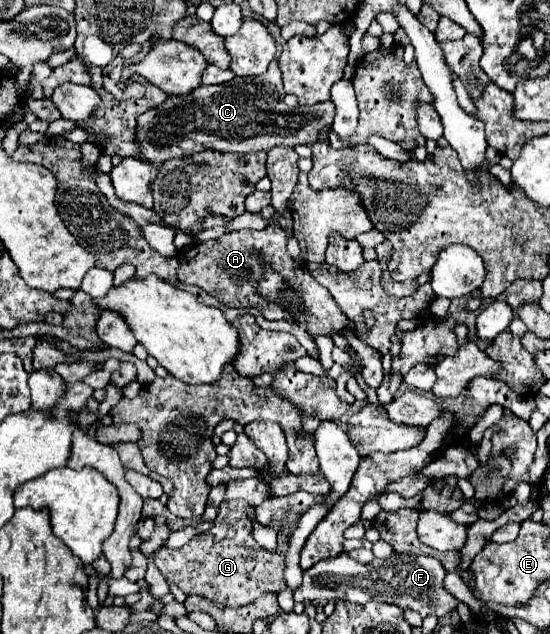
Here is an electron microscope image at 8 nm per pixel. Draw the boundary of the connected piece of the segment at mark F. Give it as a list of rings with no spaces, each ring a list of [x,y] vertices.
[[[341,553],[331,559],[323,559],[315,563],[311,569],[303,573],[303,583],[295,589],[295,601],[315,601],[315,599],[347,599],[355,603],[367,601],[387,601],[397,607],[409,607],[417,611],[421,617],[427,615],[449,615],[449,611],[457,605],[455,597],[443,589],[445,567],[433,557],[421,555],[397,555],[393,559],[373,559],[363,565],[351,559],[347,553]]]

